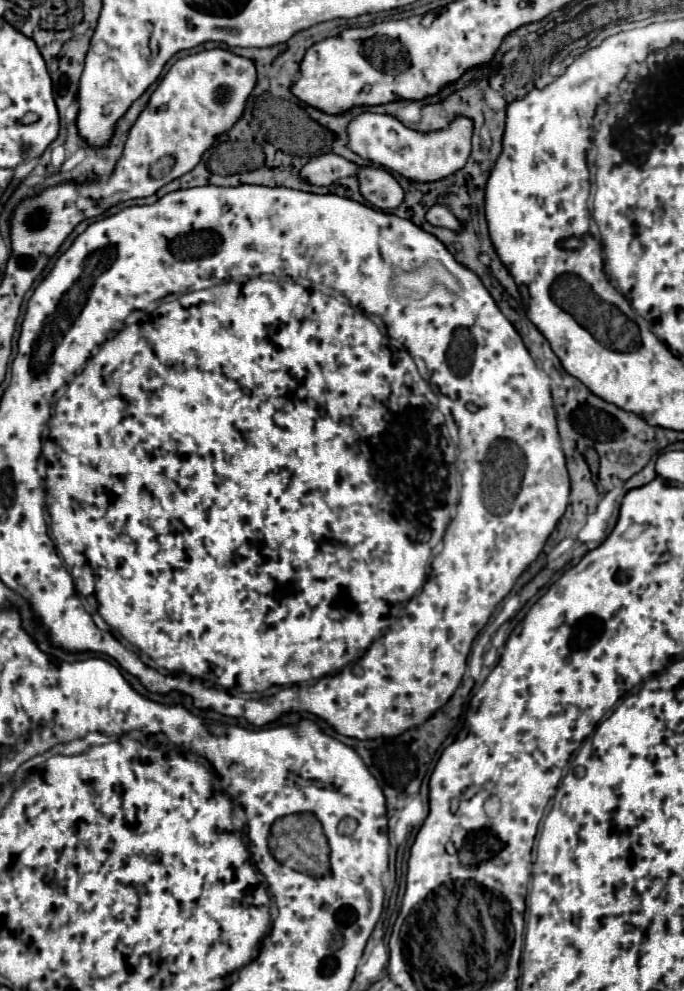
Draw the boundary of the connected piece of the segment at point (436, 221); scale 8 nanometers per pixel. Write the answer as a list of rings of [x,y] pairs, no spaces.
[[[435,205],[431,207],[431,211],[427,211],[427,221],[431,225],[441,225],[445,229],[451,229],[451,231],[461,231],[461,223],[459,219],[451,213],[451,209],[447,209],[445,205]]]

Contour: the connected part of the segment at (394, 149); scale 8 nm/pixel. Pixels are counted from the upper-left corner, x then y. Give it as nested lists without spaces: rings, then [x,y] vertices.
[[[363,113],[355,117],[349,125],[349,147],[377,165],[383,165],[389,171],[395,171],[411,181],[437,181],[465,165],[469,155],[469,139],[471,139],[473,122],[467,117],[457,117],[443,131],[435,133],[419,133],[405,127],[391,115],[375,115]]]

